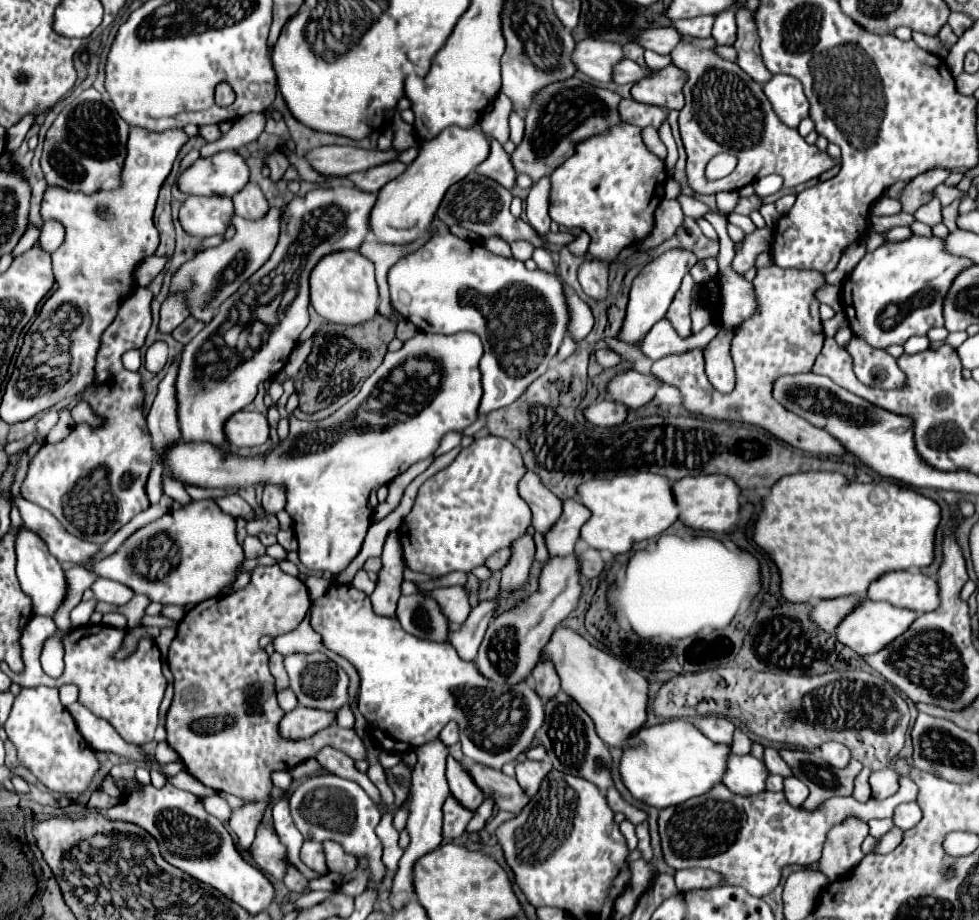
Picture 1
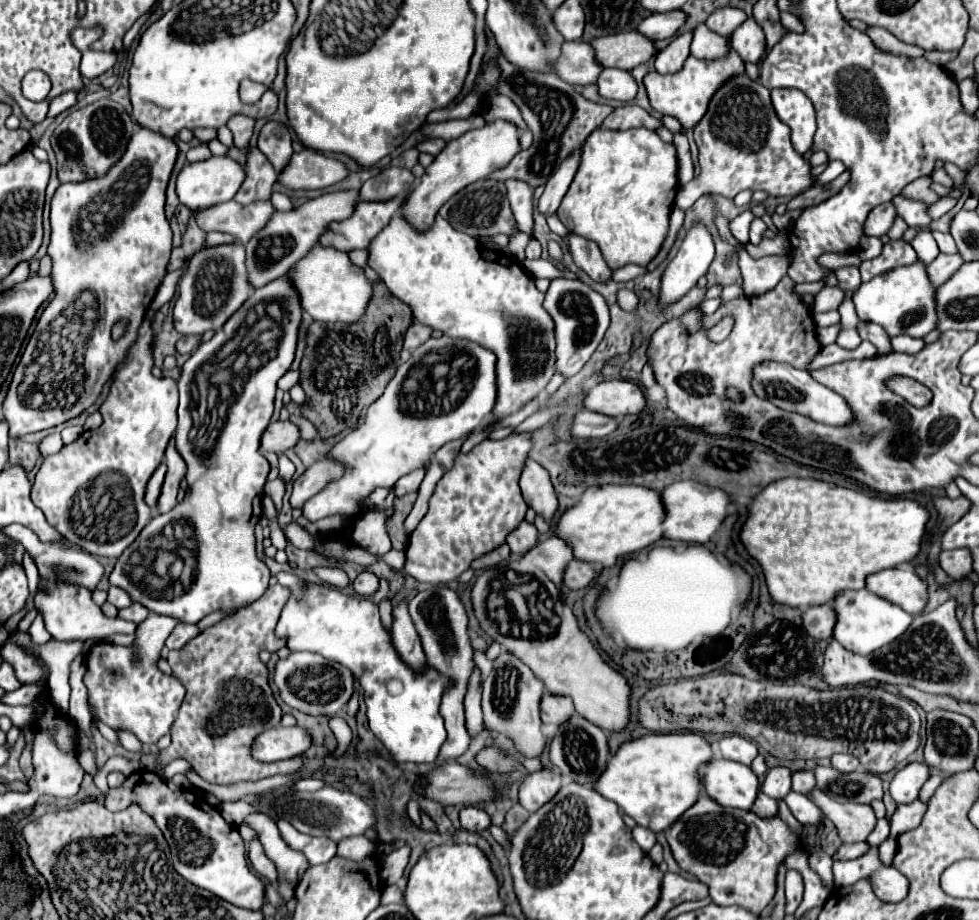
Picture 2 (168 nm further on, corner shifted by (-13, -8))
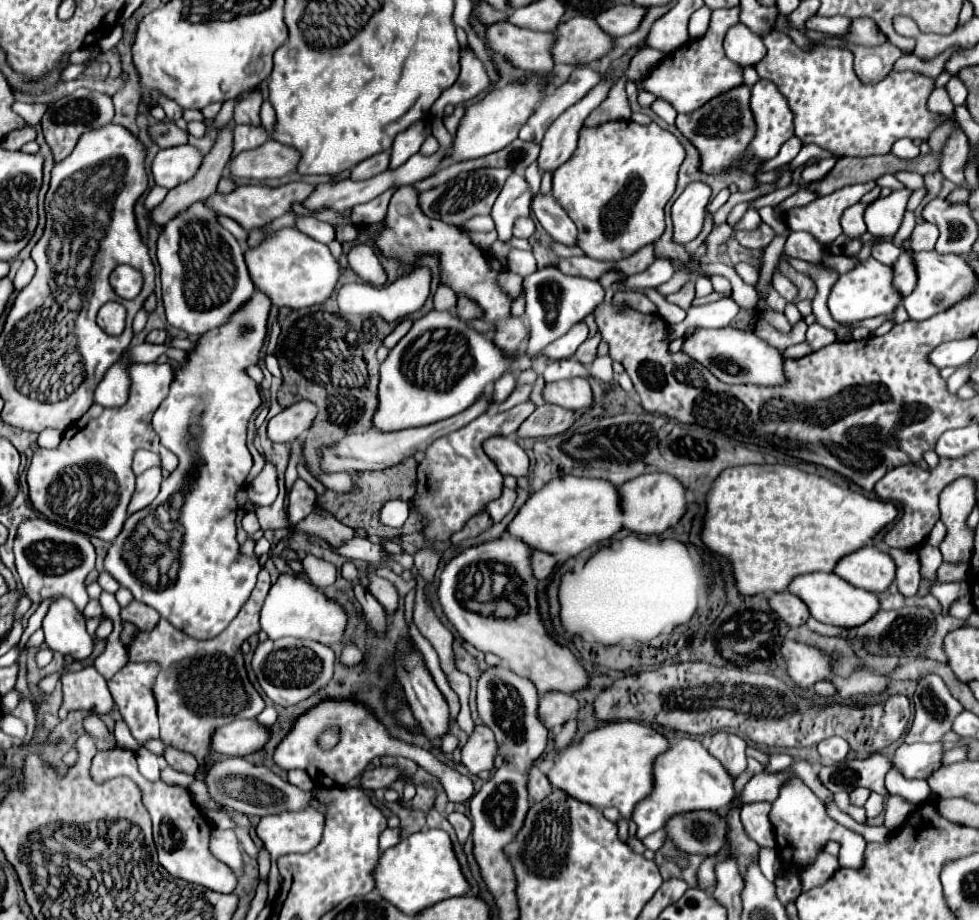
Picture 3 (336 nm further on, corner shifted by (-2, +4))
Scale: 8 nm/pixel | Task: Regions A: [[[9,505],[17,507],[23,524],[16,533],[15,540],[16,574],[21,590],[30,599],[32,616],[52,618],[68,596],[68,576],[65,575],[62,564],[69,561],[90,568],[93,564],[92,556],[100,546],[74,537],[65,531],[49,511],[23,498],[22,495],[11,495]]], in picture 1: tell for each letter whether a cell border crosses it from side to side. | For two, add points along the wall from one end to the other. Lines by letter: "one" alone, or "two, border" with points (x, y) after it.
A: two, border (22, 528), (35, 533), (41, 539), (48, 552), (61, 564)

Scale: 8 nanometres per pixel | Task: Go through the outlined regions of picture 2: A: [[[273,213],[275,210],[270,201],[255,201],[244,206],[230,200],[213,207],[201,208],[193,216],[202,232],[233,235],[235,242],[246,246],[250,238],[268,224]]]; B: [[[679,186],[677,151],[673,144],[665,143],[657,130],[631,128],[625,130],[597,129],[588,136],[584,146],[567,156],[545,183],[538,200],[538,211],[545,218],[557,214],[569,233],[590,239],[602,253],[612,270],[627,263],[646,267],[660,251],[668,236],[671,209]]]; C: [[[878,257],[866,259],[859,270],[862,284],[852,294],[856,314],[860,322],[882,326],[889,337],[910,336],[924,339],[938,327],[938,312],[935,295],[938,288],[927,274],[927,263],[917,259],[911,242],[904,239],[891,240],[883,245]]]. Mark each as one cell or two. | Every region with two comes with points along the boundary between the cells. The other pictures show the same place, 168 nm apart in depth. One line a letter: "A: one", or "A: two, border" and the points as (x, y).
A: one
B: two, border (580, 149), (579, 164), (561, 199), (556, 211), (557, 213)
C: two, border (917, 259), (909, 264), (896, 266), (876, 274), (867, 281), (862, 282)

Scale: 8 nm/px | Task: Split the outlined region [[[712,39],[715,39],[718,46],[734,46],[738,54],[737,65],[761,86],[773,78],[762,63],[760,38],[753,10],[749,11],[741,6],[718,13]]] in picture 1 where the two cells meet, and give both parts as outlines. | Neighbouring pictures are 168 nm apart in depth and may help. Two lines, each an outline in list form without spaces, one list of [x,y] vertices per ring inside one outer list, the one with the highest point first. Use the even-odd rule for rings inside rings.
[[[741,6],[736,8],[737,39],[734,47],[737,50],[737,65],[761,86],[768,83],[773,75],[764,63],[760,50],[760,38],[755,24],[754,11]]]
[[[736,8],[721,11],[715,17],[712,39],[718,46],[734,46],[737,39]]]

